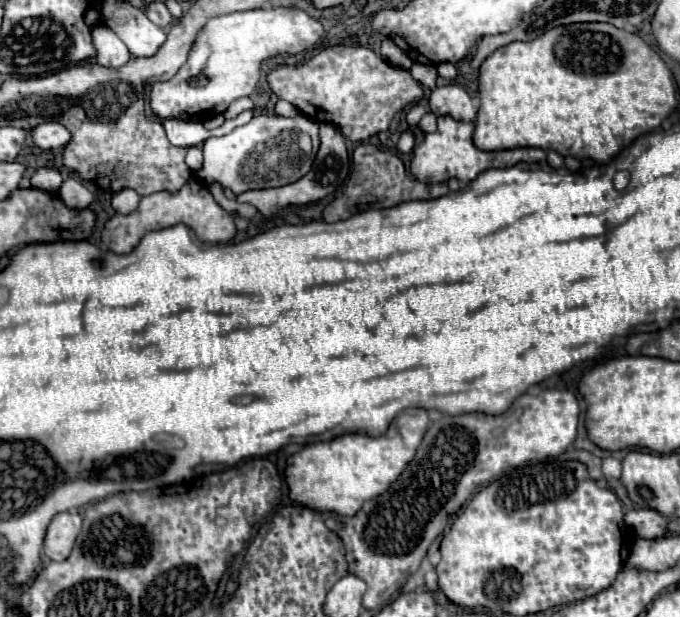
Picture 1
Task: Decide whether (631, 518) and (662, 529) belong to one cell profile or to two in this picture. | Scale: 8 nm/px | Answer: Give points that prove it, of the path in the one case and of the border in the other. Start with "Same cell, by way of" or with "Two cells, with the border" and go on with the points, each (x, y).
Same cell, by way of (646, 518), (659, 530)

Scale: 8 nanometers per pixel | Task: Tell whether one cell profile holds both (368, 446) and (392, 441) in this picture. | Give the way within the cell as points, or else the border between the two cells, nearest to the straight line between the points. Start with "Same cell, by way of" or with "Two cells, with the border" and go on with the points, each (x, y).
Same cell, by way of (380, 442)

